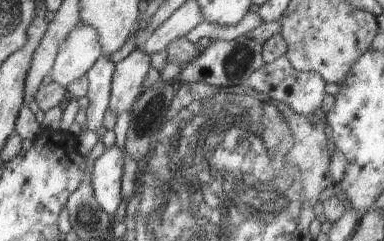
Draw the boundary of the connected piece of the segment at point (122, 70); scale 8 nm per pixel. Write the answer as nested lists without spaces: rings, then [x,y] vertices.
[[[141,47],[115,64],[109,109],[116,116],[130,111],[143,90],[143,82],[151,71],[149,55]]]

